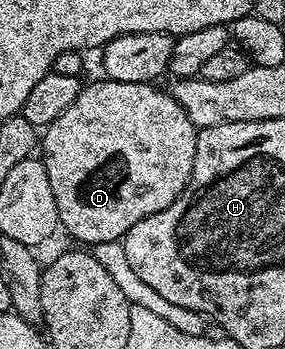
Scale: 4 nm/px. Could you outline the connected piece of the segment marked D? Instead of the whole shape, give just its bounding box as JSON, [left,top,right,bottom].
[39,79,198,247]

